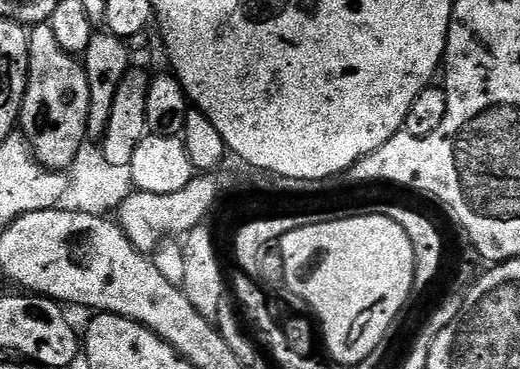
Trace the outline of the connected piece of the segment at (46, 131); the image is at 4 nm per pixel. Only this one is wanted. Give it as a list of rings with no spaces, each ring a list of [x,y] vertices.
[[[41,21],[32,28],[29,48],[29,101],[23,123],[41,155],[53,167],[65,169],[84,145],[85,134],[91,128],[91,77],[87,77],[84,58],[59,41],[52,22]]]

